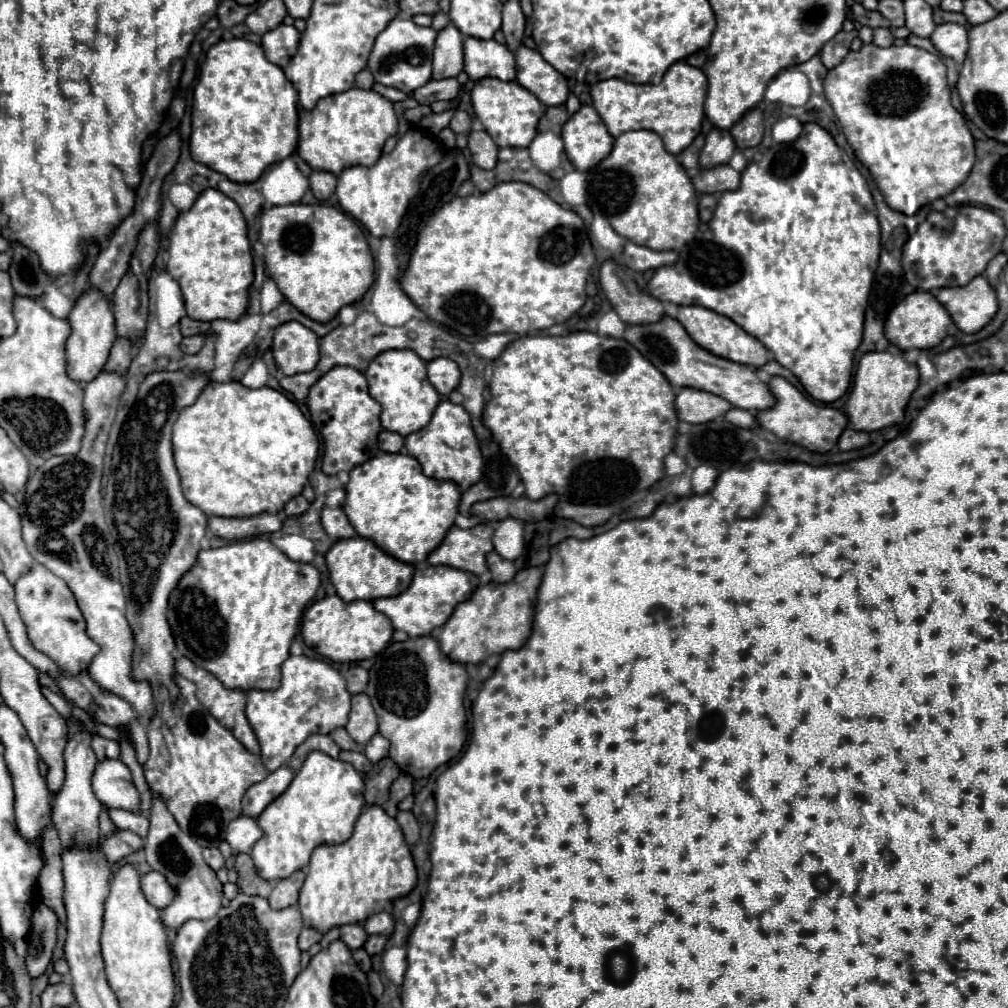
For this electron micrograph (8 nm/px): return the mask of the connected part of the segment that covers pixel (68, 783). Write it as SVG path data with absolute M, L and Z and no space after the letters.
M83 729L79 733L75 733L65 745L65 781L53 801L53 823L59 831L63 847L69 845L69 837L73 837L73 833L85 833L85 837L99 837L97 819L99 819L103 805L99 803L99 799L95 797L95 793L91 789L93 769L97 765L97 757L91 749L91 739L93 739L93 733Z

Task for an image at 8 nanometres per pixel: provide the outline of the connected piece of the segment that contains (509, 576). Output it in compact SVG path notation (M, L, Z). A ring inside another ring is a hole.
M489 553L487 557L487 567L489 567L489 573L491 573L491 581L493 583L509 583L513 581L515 577L515 565L507 559L503 559L499 553Z

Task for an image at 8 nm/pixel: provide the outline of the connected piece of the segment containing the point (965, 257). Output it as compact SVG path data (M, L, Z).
M957 205L945 211L931 211L917 227L917 233L903 245L901 265L905 279L923 291L967 285L973 277L981 275L987 263L1001 251L1005 235L1003 219L985 207Z

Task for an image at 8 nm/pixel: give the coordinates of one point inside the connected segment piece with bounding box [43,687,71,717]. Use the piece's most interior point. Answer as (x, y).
(62, 707)

